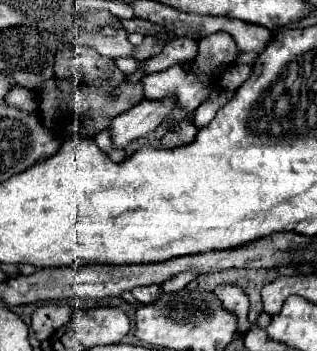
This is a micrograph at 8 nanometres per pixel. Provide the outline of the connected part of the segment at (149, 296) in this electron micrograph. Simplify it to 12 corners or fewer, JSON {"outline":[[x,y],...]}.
{"outline":[[139,286],[131,290],[137,302],[149,304],[157,300],[159,286]]}

